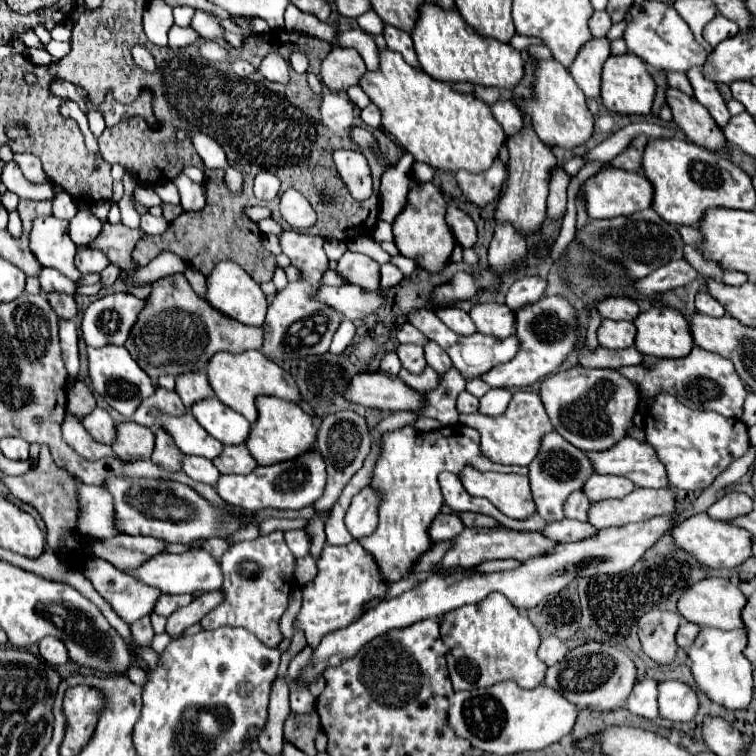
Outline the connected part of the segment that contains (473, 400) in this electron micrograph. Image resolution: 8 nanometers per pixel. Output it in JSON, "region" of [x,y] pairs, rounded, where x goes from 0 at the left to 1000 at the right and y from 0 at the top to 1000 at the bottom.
{"region":[[[612,517],[604,525],[604,544],[607,546],[628,546],[631,536],[634,536],[634,528],[628,522],[623,522],[620,517]]]}

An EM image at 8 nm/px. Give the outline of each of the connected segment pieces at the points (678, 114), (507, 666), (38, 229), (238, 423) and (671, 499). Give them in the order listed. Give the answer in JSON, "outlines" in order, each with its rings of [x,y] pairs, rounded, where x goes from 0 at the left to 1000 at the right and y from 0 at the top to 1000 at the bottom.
{"outlines":[[[[882,115],[880,134],[888,142],[893,165],[909,179],[911,187],[935,194],[938,200],[959,197],[962,187],[956,181],[956,173],[943,165],[938,147],[919,128]]],[[[649,784],[631,800],[594,808],[583,824],[583,845],[594,858],[591,882],[602,914],[647,909],[660,901],[681,901],[694,911],[705,911],[721,898],[724,880],[710,869],[716,851],[710,829],[663,784]]],[[[49,287],[41,303],[41,329],[57,353],[67,353],[89,364],[97,374],[110,369],[99,351],[102,324],[91,313],[91,292],[75,287]]],[[[287,525],[261,530],[253,538],[253,549],[276,575],[295,583],[295,589],[316,589],[329,575],[332,560],[319,552],[319,546],[295,536]]],[[[843,644],[824,660],[806,660],[806,663],[795,663],[792,668],[782,668],[779,692],[787,694],[790,700],[824,697],[832,692],[858,689],[872,681],[888,681],[893,673],[896,673],[896,655],[890,652],[890,647],[848,647],[848,644]]]]}

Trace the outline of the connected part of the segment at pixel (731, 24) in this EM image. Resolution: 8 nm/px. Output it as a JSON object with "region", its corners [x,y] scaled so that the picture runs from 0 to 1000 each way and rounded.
{"region":[[[948,17],[948,22],[933,33],[930,49],[933,49],[933,54],[935,54],[940,62],[946,62],[946,60],[951,60],[951,57],[959,54],[959,52],[972,49],[975,44],[978,44],[975,30],[972,30],[972,28],[964,28],[962,22],[954,22],[954,17]]]}

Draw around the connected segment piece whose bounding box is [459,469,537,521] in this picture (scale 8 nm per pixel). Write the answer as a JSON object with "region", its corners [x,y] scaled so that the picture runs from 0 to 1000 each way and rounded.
{"region":[[[615,620],[607,631],[626,657],[647,660],[663,679],[676,687],[692,689],[710,676],[702,657],[700,634],[694,628],[631,626],[626,620]]]}

